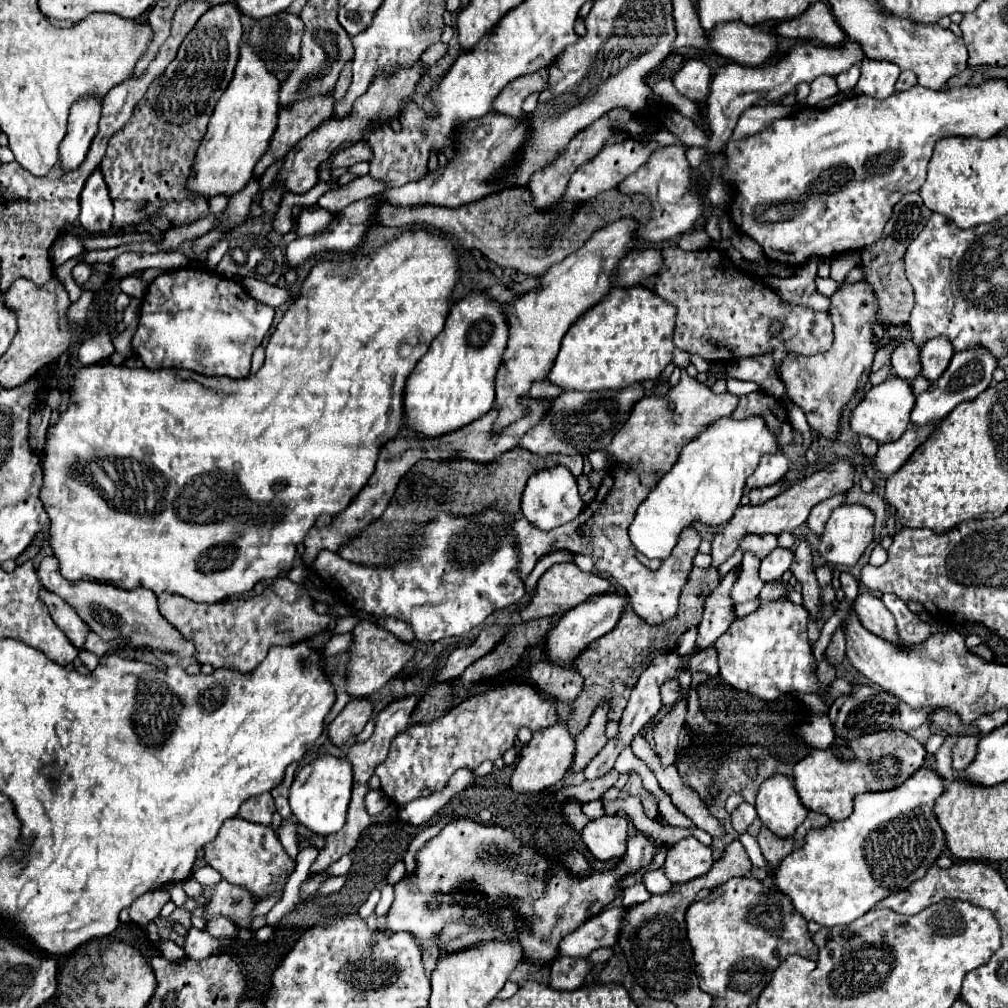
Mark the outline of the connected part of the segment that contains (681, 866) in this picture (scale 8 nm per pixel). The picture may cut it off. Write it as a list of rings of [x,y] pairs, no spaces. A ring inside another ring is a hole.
[[[685,837],[671,845],[663,871],[671,883],[685,883],[705,875],[711,869],[711,865],[711,847],[705,847],[695,837]]]

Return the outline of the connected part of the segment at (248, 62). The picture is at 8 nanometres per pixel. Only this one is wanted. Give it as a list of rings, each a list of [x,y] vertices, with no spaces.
[[[243,37],[235,75],[217,101],[207,133],[197,149],[193,173],[189,177],[189,189],[209,199],[219,193],[233,195],[245,187],[245,183],[253,177],[259,157],[265,153],[265,149],[269,149],[273,129],[277,129],[279,91],[281,81],[273,77],[269,69],[265,69],[265,61],[257,57],[257,51]]]

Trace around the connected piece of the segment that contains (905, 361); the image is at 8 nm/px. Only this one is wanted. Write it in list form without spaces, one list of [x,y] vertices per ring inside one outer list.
[[[901,329],[901,337],[905,339],[903,345],[895,347],[893,357],[891,357],[891,365],[893,365],[893,375],[905,379],[905,381],[913,381],[919,371],[921,371],[921,363],[919,363],[919,347],[913,345],[911,335],[907,329]]]

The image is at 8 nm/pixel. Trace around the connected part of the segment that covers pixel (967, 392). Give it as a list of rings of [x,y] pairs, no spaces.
[[[971,349],[955,353],[945,373],[931,383],[931,387],[921,393],[915,401],[915,407],[911,411],[911,425],[913,427],[925,427],[935,421],[945,419],[959,403],[973,401],[979,393],[983,393],[991,385],[991,373],[997,367],[997,359],[993,359],[985,349]]]

